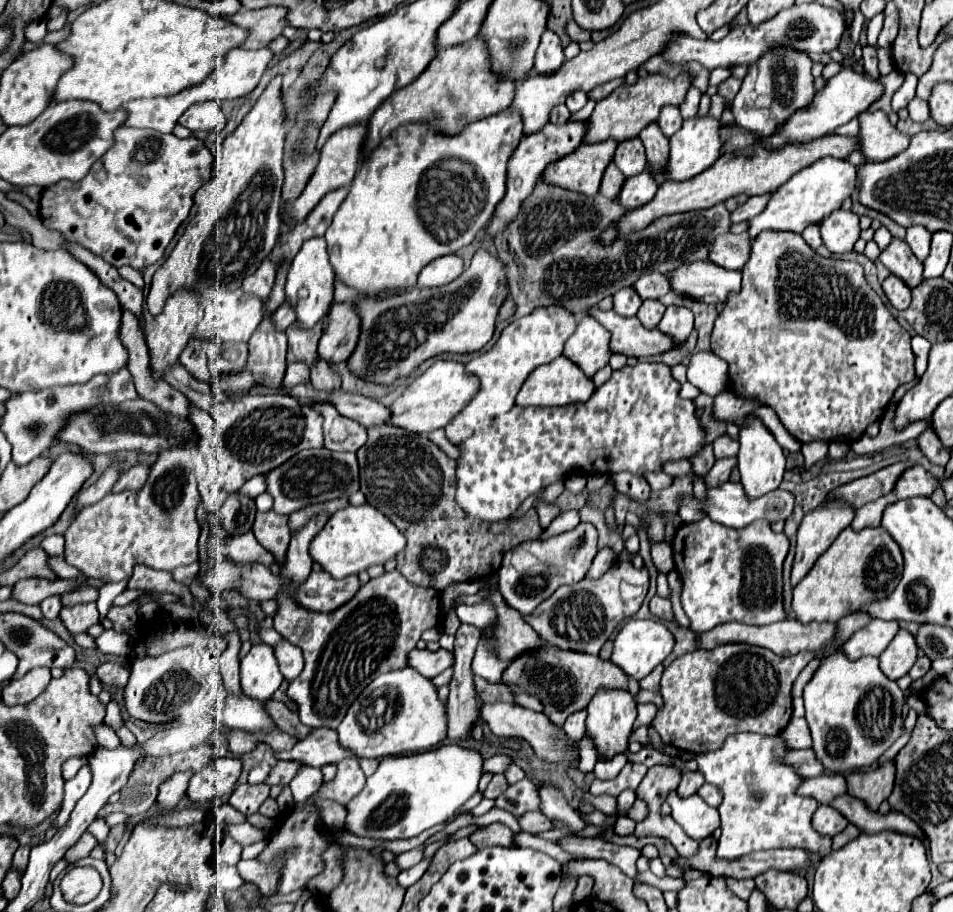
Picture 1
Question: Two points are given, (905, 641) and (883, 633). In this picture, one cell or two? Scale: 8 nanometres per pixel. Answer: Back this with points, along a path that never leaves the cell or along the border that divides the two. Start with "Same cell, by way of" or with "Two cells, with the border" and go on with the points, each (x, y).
Two cells, with the border (879, 657), (887, 649), (887, 646), (889, 646), (889, 644), (893, 641), (893, 638), (895, 638), (897, 632), (899, 632), (900, 629)

